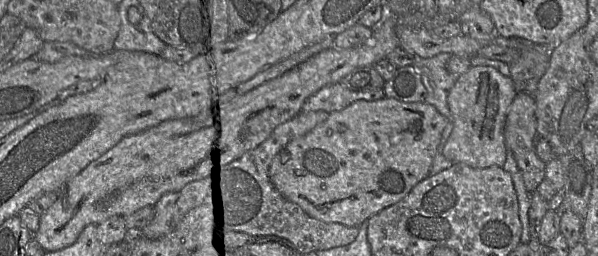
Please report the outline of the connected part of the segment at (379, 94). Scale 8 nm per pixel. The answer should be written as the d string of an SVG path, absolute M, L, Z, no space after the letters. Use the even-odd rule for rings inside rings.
M340 82L329 84L308 97L302 106L302 112L340 111L357 100L376 101L385 97L384 89L378 88L367 92L349 90Z

